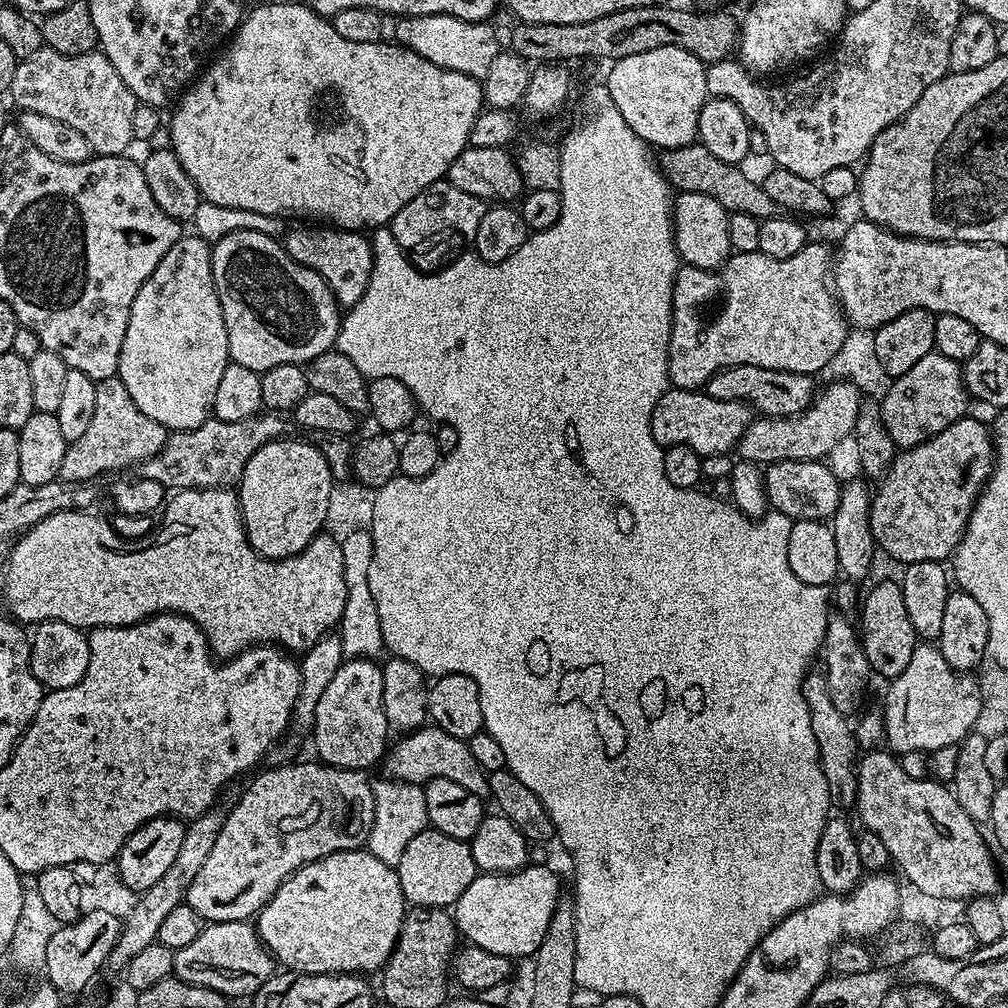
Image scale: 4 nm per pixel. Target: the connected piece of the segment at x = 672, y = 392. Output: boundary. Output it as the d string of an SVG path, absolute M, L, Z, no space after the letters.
M669 387L654 406L650 430L654 442L661 449L681 444L690 446L690 450L694 450L701 458L709 458L715 452L728 452L731 448L733 451L753 419L753 409L743 400L722 402L718 398L710 398L704 390Z

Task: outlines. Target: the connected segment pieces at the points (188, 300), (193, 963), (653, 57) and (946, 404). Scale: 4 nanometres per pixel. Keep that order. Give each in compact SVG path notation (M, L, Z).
M195 234L181 235L180 240L166 250L162 262L154 266L154 274L150 274L142 290L138 290L138 298L134 298L126 338L122 338L119 378L142 414L172 432L185 432L212 416L214 393L218 391L222 370L226 370L229 362L226 322L214 286L212 244Z
M248 920L205 923L202 934L190 946L175 949L172 971L182 982L218 990L223 996L251 998L277 971L278 965L260 941L255 923Z
M662 46L654 50L646 50L646 54L630 54L630 58L622 58L611 65L608 72L606 87L610 98L614 98L614 107L622 118L626 118L626 126L638 134L656 150L667 150L669 148L681 148L693 143L696 136L695 123L680 124L680 108L689 114L695 113L709 99L706 91L706 78L704 77L704 65L694 54L690 54L681 48L674 46Z
M938 351L926 354L926 358L920 359L913 368L906 370L906 374L895 377L885 394L884 400L879 401L880 413L884 419L886 430L890 438L895 442L897 449L913 448L946 430L954 422L958 422L968 411L970 397L968 389L964 386L964 374L961 365L957 361L946 358Z

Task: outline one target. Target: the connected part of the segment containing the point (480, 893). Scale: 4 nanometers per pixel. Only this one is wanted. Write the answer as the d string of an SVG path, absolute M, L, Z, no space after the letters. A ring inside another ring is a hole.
M535 862L517 872L489 872L477 874L474 882L466 886L466 894L454 906L457 933L469 945L490 950L509 958L532 958L547 934L551 918L562 903L560 880L548 868Z

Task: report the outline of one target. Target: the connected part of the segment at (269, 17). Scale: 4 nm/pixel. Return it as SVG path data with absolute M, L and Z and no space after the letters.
M307 3L260 4L250 12L241 19L240 27L227 41L223 49L225 52L220 57L217 55L203 69L199 79L179 97L178 103L171 109L171 149L176 153L178 162L182 162L182 170L186 170L194 186L198 186L201 201L277 218L305 216L308 219L305 221L327 222L331 227L345 228L347 232L375 230L391 225L394 214L398 214L398 210L402 210L410 198L422 194L422 190L429 188L434 181L445 179L454 158L458 158L458 154L469 147L470 130L485 107L484 89L477 77L434 66L434 62L426 62L426 58L414 54L414 50L395 42L347 41L335 30L331 19L319 16Z

